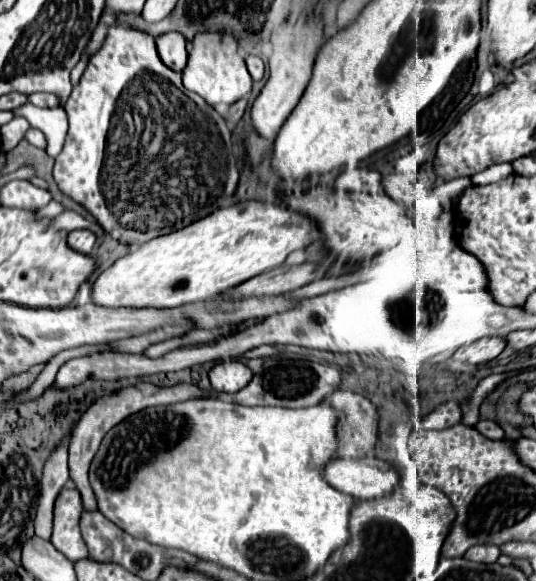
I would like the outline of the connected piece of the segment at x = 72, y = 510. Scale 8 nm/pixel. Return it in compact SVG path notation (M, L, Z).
M64 489L54 503L54 527L52 527L52 545L70 561L86 559L88 549L80 535L80 515L84 507L80 493L76 489Z

